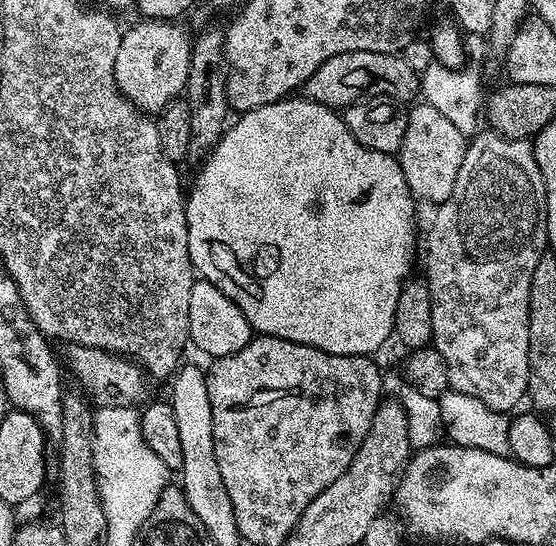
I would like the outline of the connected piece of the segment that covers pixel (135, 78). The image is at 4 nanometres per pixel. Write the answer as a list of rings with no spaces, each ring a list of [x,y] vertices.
[[[139,19],[132,29],[124,28],[121,33],[121,47],[117,47],[117,60],[113,62],[113,79],[117,83],[121,95],[125,95],[125,99],[133,102],[139,112],[157,115],[187,88],[192,44],[192,34],[187,34],[175,21]]]

